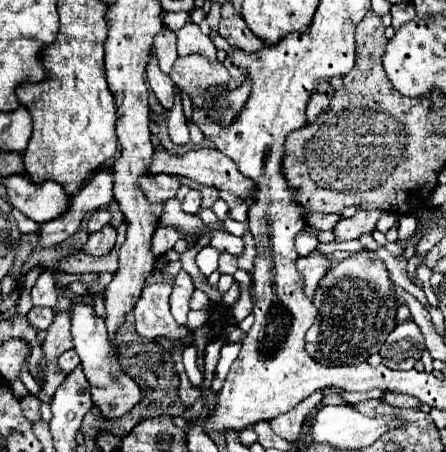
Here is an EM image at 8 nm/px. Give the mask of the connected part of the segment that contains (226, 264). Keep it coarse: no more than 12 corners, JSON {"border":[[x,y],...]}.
{"border":[[224,251],[218,271],[232,275],[238,269],[238,257]]}

